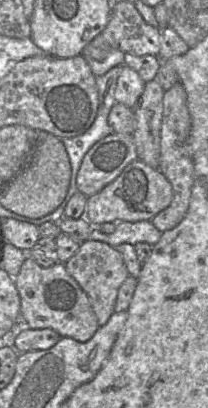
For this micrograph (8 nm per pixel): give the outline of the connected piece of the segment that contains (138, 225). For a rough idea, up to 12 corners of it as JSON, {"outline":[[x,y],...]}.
{"outline":[[151,220],[116,222],[104,234],[93,227],[89,239],[113,247],[123,243],[153,246],[162,232]]}

